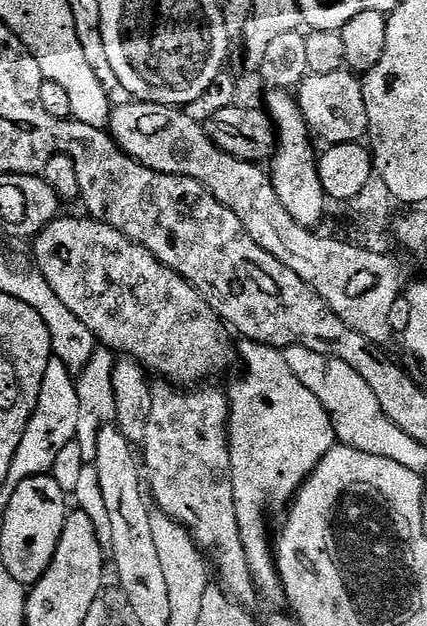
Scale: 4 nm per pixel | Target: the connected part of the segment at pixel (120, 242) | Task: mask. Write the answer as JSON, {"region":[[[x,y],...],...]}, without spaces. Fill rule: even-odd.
{"region":[[[59,217],[49,223],[32,240],[33,258],[48,285],[54,287],[60,302],[68,305],[68,309],[72,309],[72,313],[76,313],[76,317],[80,317],[80,321],[92,329],[95,340],[101,346],[103,343],[106,347],[115,347],[122,351],[118,353],[137,359],[153,374],[155,371],[162,375],[158,377],[175,385],[205,384],[213,380],[210,379],[213,375],[224,374],[233,365],[234,359],[236,363],[236,343],[234,347],[223,316],[195,284],[173,271],[168,264],[157,259],[150,250],[137,240],[130,239],[123,231],[103,223],[101,219],[85,218]]]}

